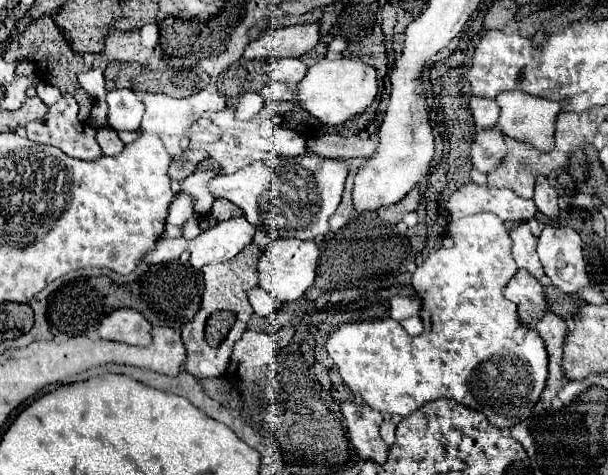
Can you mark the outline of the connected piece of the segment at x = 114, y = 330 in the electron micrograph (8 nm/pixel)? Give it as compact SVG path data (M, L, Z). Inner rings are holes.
M118 308L110 312L98 326L100 338L134 344L134 346L150 344L152 340L150 330L152 330L152 324L140 312L130 308Z

